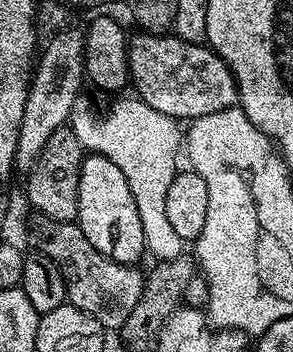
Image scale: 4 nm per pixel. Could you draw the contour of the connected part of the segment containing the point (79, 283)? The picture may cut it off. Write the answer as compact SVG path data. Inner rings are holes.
M36 215L34 219L31 229L27 232L28 238L31 239L30 247L57 262L57 270L61 270L61 278L65 282L67 303L97 318L97 322L101 322L105 330L119 329L141 298L144 273L135 272L139 270L130 264L118 264L105 258L105 254L101 254L101 250L97 250L97 246L93 246L93 242L85 238L78 223L51 220L40 215Z

